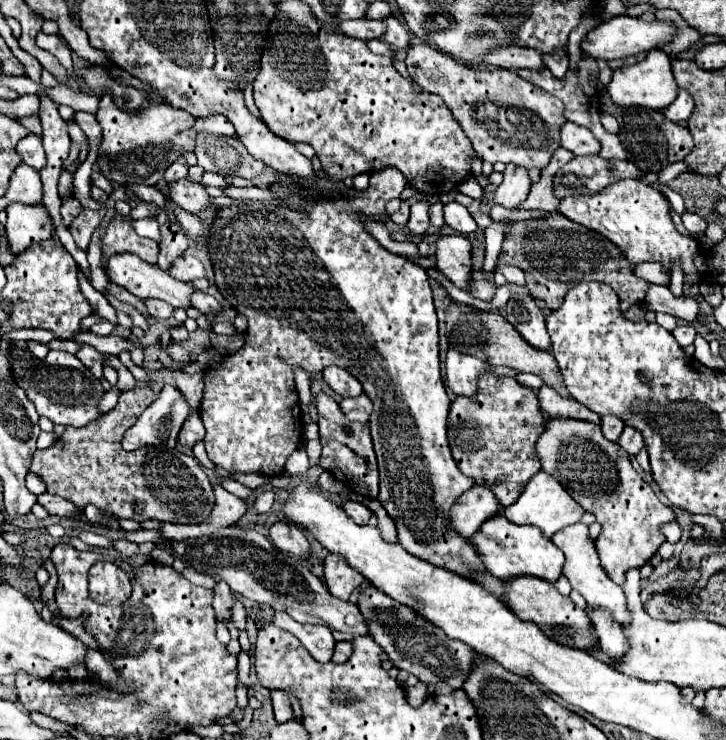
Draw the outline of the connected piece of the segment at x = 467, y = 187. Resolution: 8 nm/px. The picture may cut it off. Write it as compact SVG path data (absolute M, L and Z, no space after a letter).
M468 177L460 187L458 187L458 191L460 193L464 193L464 195L468 195L468 197L472 197L472 199L476 199L476 201L480 201L482 199L482 193L484 193L484 189L478 185L478 181L474 181L472 177Z

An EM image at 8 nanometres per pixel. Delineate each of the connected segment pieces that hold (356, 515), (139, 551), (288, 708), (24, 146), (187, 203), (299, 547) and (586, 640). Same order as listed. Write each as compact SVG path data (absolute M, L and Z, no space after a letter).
M344 501L342 509L358 525L368 525L370 515L372 515L372 513L368 513L368 509L362 503L356 503L356 501Z
M118 539L118 541L112 541L112 547L122 553L124 557L132 557L132 555L146 555L154 549L154 543L142 543L142 545L136 545L136 543L130 543L126 539Z
M272 691L272 705L274 705L274 715L278 723L286 723L294 719L292 713L292 703L284 691Z
M28 135L24 137L20 143L18 143L18 153L22 155L24 163L30 165L32 169L40 171L44 165L46 165L46 153L44 153L44 147L42 147L42 139L36 137L36 135Z
M180 179L174 183L164 183L164 185L168 189L168 197L172 201L176 201L176 205L180 205L186 211L198 213L202 209L212 207L210 205L212 197L206 193L206 189L200 183L196 185L196 183L190 183L188 179Z
M292 521L274 523L270 527L270 539L282 551L288 551L296 557L310 557L310 543L304 537L302 529Z
M530 575L512 577L512 581L506 583L506 589L504 589L504 601L518 619L534 621L544 631L544 635L548 635L556 643L570 645L576 649L590 649L596 645L596 639L592 637L588 611L576 607L568 597L560 595L554 585L544 583L542 579L536 579Z

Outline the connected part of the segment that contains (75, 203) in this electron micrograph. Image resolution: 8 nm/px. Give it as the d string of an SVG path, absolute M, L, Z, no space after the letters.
M72 197L63 202L60 208L60 214L62 215L62 219L66 227L69 227L70 223L76 218L82 210L82 206L80 202Z

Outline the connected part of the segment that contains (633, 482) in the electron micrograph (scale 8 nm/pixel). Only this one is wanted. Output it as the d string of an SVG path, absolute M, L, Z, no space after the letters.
M548 417L546 431L536 443L536 451L542 463L542 469L550 473L554 479L560 481L560 485L566 487L566 491L576 499L586 511L592 511L596 515L596 521L602 525L602 531L596 539L596 551L600 557L600 563L608 577L616 583L624 583L624 573L632 567L642 567L666 541L660 525L674 521L674 511L660 503L660 499L654 495L652 487L642 481L642 477L634 471L630 463L630 455L618 445L602 437L602 431L596 423L580 421L580 419L568 419L568 417Z

